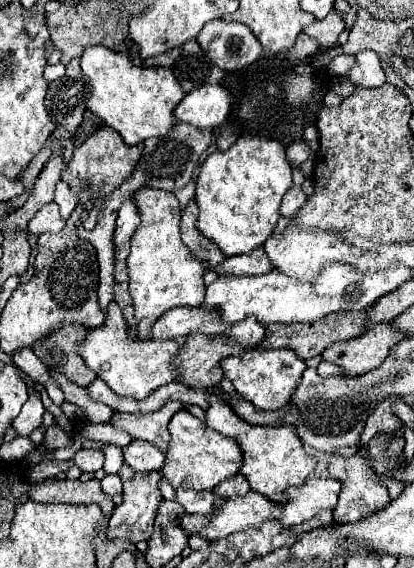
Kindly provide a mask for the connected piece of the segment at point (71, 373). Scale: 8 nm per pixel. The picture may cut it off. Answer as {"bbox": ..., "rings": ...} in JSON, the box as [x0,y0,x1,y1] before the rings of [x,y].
{"bbox":[32,323,96,387],"rings":[[[64,323],[58,327],[58,331],[54,331],[54,335],[34,345],[32,351],[50,371],[62,373],[74,385],[88,387],[96,379],[96,373],[86,367],[84,359],[78,353],[78,345],[84,343],[86,335],[86,327],[78,323]]]}

